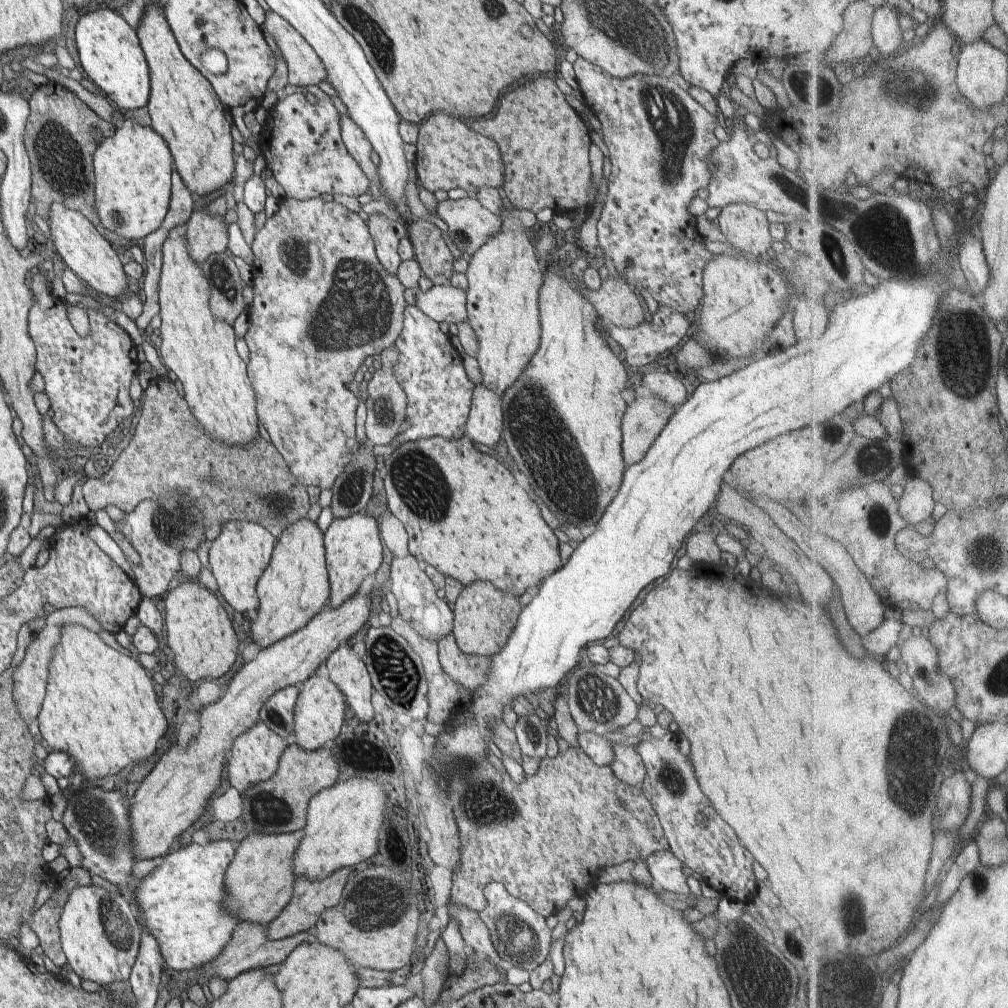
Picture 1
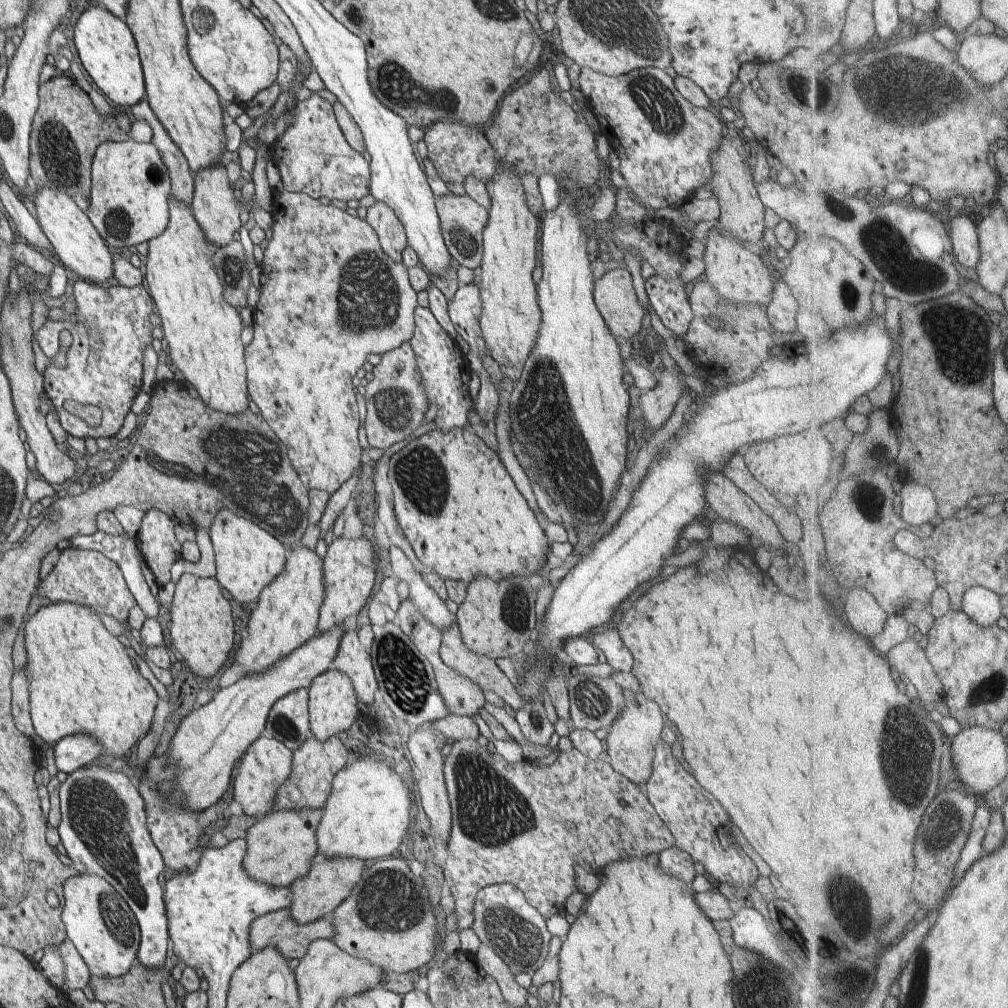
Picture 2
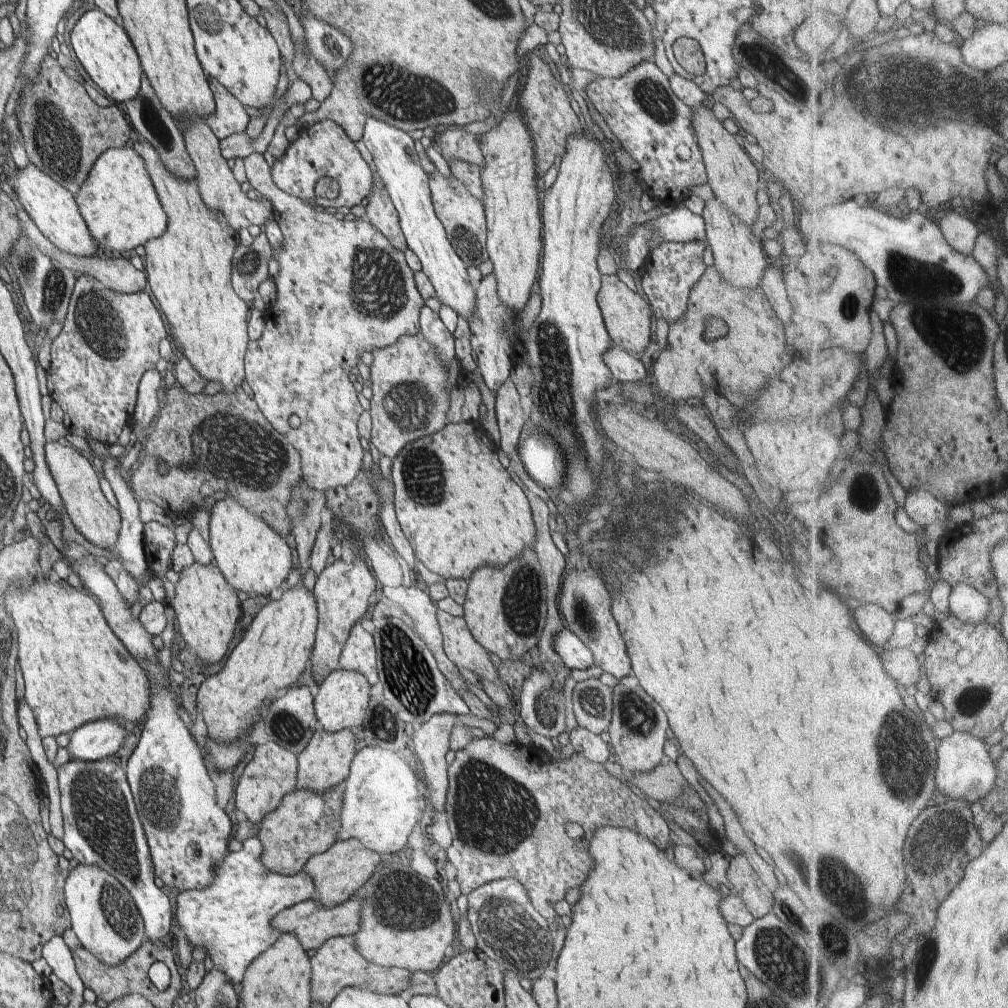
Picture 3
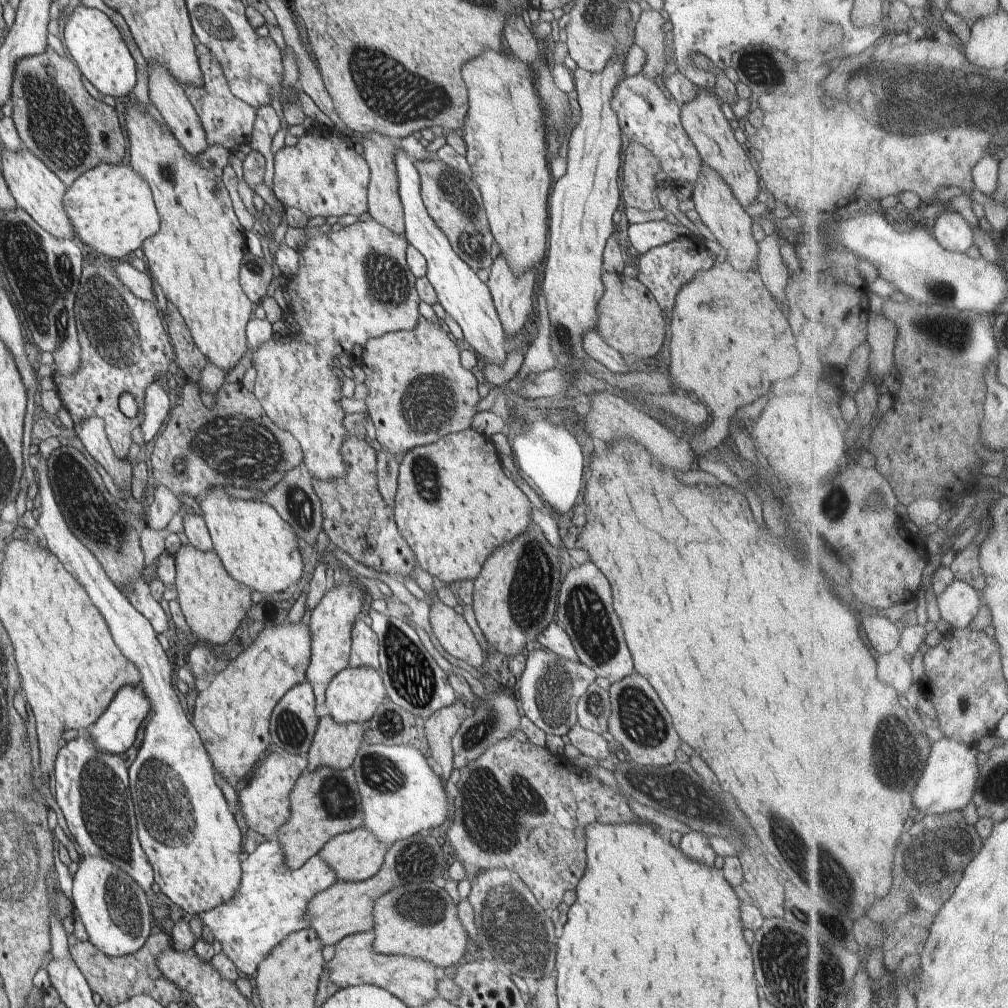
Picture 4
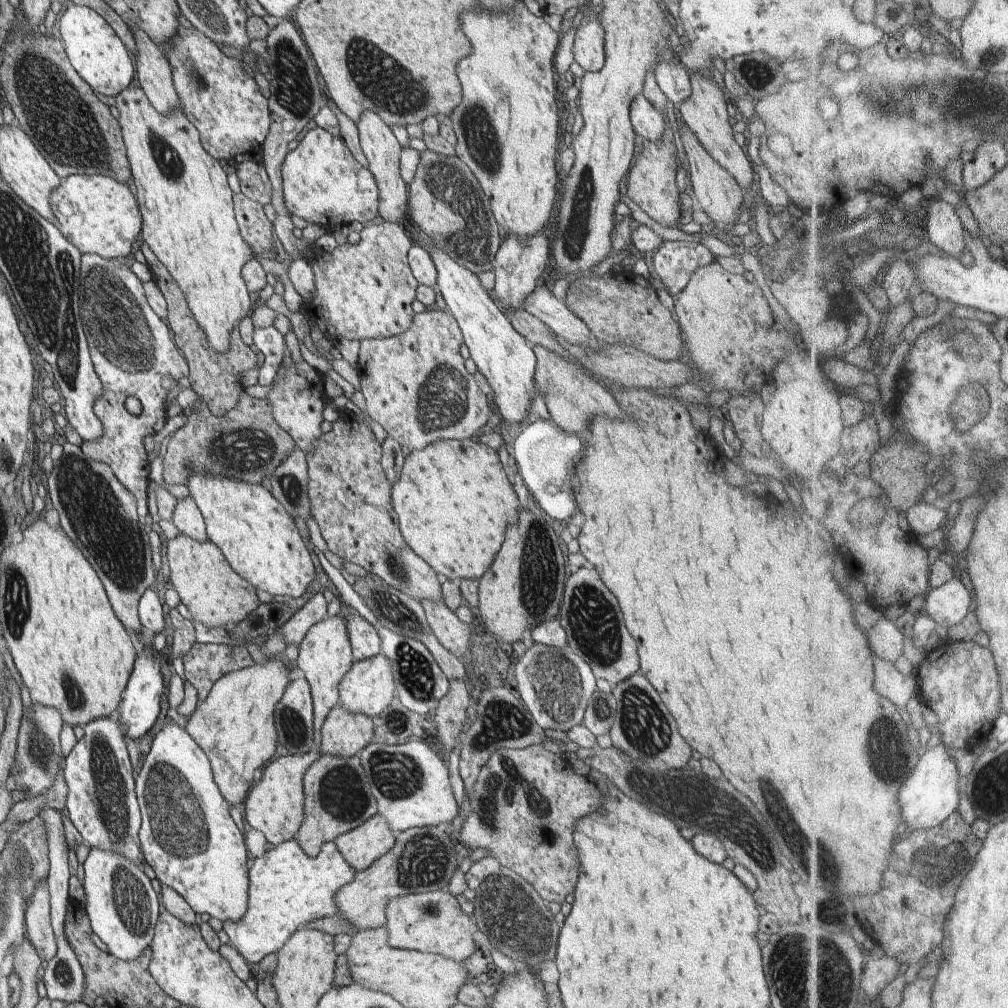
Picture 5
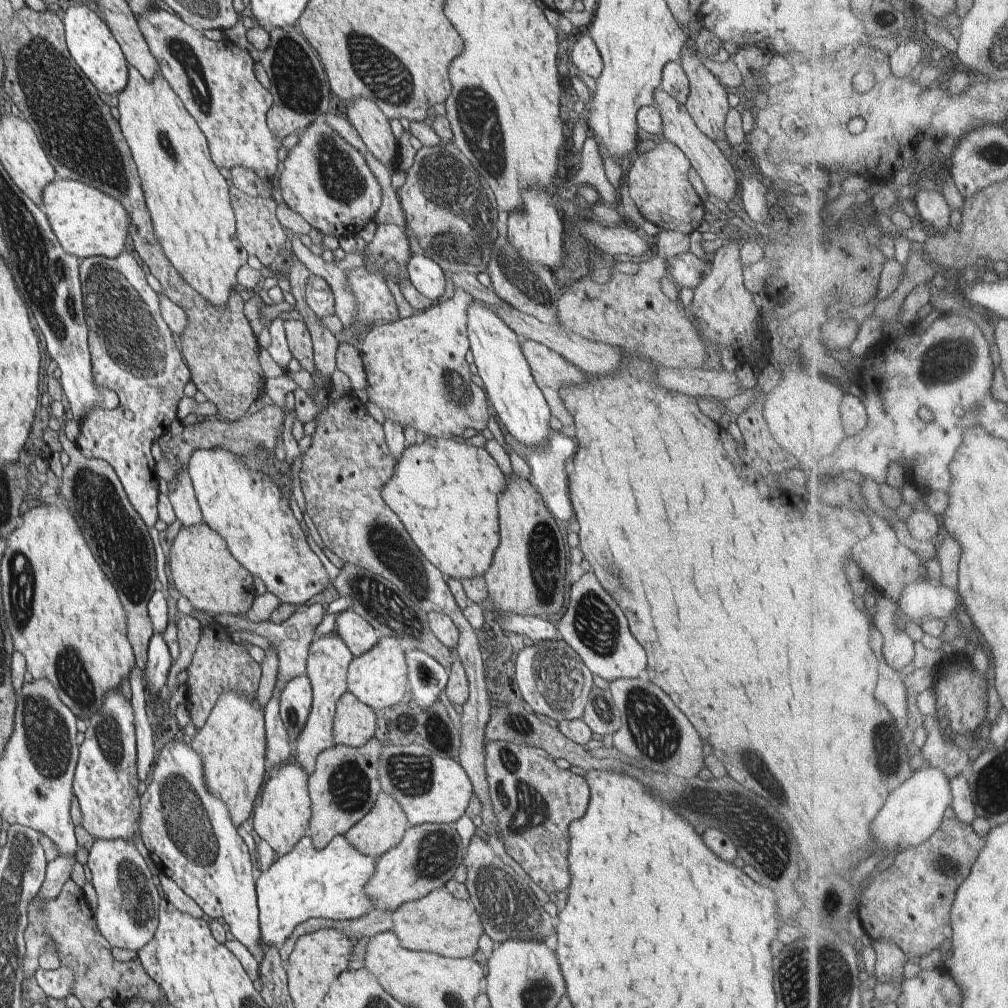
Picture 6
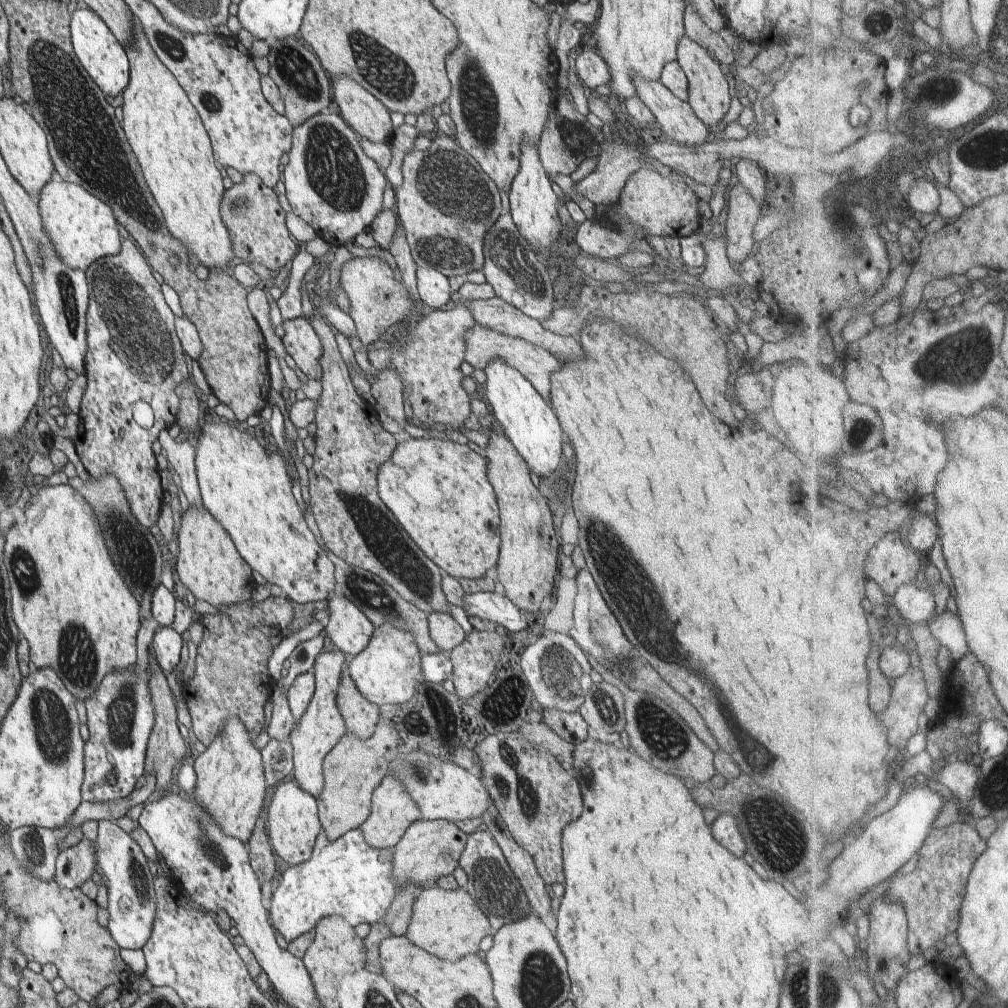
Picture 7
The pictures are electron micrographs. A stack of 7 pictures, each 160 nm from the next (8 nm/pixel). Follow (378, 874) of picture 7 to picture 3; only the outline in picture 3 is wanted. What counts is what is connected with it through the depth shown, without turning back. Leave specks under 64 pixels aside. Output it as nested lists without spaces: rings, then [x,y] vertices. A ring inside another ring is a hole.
[[[258,837],[249,838],[242,844],[241,850],[230,852],[223,858],[208,888],[179,893],[176,908],[179,925],[192,947],[204,946],[214,967],[219,968],[228,982],[236,987],[243,980],[250,963],[282,935],[273,927],[273,918],[317,894],[313,878],[304,869],[293,875],[268,870],[261,861],[263,844]]]

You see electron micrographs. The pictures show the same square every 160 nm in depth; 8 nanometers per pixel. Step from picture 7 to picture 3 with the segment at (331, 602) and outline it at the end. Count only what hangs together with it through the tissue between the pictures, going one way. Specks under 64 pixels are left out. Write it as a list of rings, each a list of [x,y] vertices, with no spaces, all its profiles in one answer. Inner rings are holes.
[[[360,621],[354,624],[349,632],[348,640],[339,658],[339,668],[363,674],[371,686],[378,682],[375,642]]]

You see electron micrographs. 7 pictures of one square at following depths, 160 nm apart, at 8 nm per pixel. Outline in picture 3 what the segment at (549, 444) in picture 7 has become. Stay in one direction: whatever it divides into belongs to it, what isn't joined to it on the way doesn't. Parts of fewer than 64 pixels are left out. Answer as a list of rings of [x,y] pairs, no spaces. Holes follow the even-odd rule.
[[[368,117],[361,138],[372,154],[374,178],[383,182],[399,214],[399,223],[407,240],[407,248],[417,254],[422,272],[435,288],[435,296],[468,322],[477,309],[475,283],[470,280],[466,263],[458,256],[447,238],[444,223],[437,217],[431,201],[429,174],[422,169],[414,147],[414,139],[403,130],[377,118]]]

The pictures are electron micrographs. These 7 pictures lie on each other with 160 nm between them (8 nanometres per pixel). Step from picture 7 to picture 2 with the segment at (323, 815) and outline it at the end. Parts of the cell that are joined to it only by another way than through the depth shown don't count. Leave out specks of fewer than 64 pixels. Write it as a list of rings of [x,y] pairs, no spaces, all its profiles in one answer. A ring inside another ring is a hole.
[[[324,808],[298,810],[272,810],[258,817],[257,822],[247,831],[247,853],[243,860],[246,872],[260,882],[270,886],[285,887],[310,870],[312,859],[318,850],[317,828]]]

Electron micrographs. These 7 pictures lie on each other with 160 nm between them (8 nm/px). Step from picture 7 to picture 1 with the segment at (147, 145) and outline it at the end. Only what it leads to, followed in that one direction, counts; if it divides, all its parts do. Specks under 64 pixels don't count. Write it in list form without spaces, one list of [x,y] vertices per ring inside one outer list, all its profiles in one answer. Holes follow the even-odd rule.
[[[186,225],[170,230],[162,246],[163,264],[159,282],[159,315],[162,319],[158,352],[162,363],[182,383],[184,398],[192,416],[200,422],[200,428],[210,438],[222,438],[222,442],[232,444],[254,442],[259,437],[258,416],[256,413],[256,394],[247,374],[247,365],[240,358],[235,346],[233,326],[226,320],[218,320],[210,312],[210,282],[202,274],[200,266],[188,254]]]

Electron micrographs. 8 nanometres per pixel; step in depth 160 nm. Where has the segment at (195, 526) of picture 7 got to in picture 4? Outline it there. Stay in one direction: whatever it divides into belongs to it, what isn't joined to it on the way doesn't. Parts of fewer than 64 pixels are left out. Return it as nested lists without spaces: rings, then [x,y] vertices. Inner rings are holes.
[[[186,544],[181,545],[173,555],[176,564],[176,581],[175,585],[178,590],[178,598],[176,602],[181,608],[181,612],[186,620],[186,624],[190,627],[191,633],[196,635],[198,642],[208,643],[209,645],[224,645],[228,643],[232,636],[238,630],[240,622],[247,616],[250,606],[252,591],[248,586],[240,584],[226,572],[218,554],[216,552],[200,552],[194,546]]]

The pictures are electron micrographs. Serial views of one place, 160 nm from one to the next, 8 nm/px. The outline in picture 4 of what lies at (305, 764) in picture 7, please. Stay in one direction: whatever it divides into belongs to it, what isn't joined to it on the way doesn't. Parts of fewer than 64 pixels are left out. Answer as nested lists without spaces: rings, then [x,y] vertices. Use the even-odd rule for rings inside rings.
[[[352,581],[345,584],[334,584],[326,596],[320,600],[320,604],[312,610],[310,617],[310,637],[311,637],[311,658],[306,670],[306,681],[312,686],[315,695],[315,705],[322,706],[325,700],[325,693],[330,680],[336,674],[349,667],[351,654],[351,631],[356,622],[358,614],[361,612],[364,601],[364,594],[356,588],[358,584]]]

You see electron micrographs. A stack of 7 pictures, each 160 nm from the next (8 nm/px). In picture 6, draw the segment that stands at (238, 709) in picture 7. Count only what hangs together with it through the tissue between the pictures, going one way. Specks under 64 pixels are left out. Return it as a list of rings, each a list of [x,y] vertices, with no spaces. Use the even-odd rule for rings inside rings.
[[[210,619],[208,625],[202,628],[196,652],[193,654],[192,662],[187,668],[186,704],[188,712],[190,712],[191,722],[197,731],[205,725],[209,714],[224,690],[230,688],[232,691],[243,695],[249,701],[254,701],[257,698],[261,664],[254,661],[250,653],[248,653],[248,648],[252,645],[244,645],[232,641],[230,633]]]

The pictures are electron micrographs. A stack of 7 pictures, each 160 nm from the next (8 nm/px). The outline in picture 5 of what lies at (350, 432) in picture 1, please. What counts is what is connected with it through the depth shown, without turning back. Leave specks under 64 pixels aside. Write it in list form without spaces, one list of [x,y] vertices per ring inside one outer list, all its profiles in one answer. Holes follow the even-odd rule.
[[[384,221],[380,225],[366,226],[353,240],[337,246],[332,252],[314,248],[313,256],[306,257],[306,260],[312,265],[315,274],[317,296],[309,303],[302,303],[311,320],[321,327],[322,332],[360,341],[402,334],[408,330],[415,315],[411,304],[419,285],[410,270],[407,257],[412,245],[413,240],[406,236],[404,228],[398,223]],[[293,361],[292,366],[283,377],[279,375],[281,366],[282,363],[277,367],[277,375],[271,384],[275,388],[272,388],[266,398],[270,399],[275,421],[292,437],[295,444],[307,453],[311,449],[312,443],[322,434],[320,424],[324,420],[322,412],[327,404],[325,384],[322,375],[306,361],[301,364]]]

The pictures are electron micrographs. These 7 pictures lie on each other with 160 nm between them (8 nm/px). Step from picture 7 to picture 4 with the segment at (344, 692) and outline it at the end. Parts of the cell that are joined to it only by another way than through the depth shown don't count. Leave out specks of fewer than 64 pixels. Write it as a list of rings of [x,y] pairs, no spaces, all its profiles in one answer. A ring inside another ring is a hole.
[[[324,716],[319,720],[313,742],[310,746],[307,760],[308,772],[314,772],[316,768],[334,768],[334,770],[348,770],[354,763],[356,754],[364,744],[364,724],[350,722],[348,724],[338,724],[330,716]]]

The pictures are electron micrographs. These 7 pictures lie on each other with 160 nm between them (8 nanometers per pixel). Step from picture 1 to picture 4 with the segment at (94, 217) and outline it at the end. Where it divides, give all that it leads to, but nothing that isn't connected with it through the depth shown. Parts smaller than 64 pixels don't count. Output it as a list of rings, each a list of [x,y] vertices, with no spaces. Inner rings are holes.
[[[49,45],[42,54],[18,60],[14,68],[10,99],[14,101],[12,119],[23,147],[30,150],[38,160],[42,160],[42,164],[58,176],[67,188],[98,164],[120,164],[124,160],[126,138],[115,108],[92,98],[82,83],[82,74],[78,66],[68,56],[56,54]],[[48,66],[54,68],[52,78],[46,72]]]

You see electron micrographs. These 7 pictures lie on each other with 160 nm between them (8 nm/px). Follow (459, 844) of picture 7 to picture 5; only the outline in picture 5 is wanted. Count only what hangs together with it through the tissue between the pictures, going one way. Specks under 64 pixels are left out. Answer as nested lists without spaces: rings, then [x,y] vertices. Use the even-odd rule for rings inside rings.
[[[437,826],[414,827],[395,838],[395,845],[368,868],[358,871],[351,883],[345,884],[335,896],[339,917],[349,920],[358,931],[386,925],[388,902],[399,896],[428,894],[437,890],[448,891],[451,874],[458,867],[455,845],[449,831]]]

